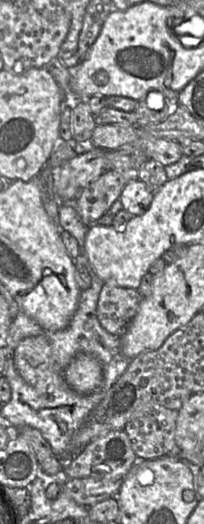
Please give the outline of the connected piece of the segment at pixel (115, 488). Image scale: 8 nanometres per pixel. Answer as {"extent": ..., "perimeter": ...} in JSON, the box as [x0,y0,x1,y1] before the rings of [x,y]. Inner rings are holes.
{"extent":[63,477,123,508],"perimeter":[[[91,477],[68,479],[63,490],[79,505],[90,508],[94,504],[116,497],[123,480],[106,481]]]}

